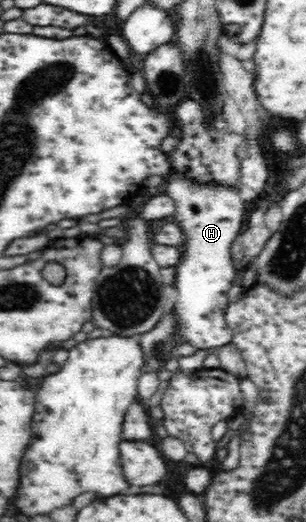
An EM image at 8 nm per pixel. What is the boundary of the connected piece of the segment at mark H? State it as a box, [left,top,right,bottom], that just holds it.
[166,177,246,349]

